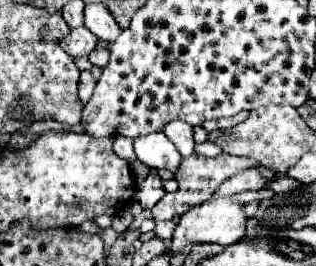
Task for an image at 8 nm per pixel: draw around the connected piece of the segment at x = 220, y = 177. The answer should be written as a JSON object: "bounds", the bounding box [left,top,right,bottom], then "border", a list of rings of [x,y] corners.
{"bounds":[152,154,276,220],"border":[[[192,154],[192,156],[184,158],[182,164],[180,164],[180,168],[178,168],[178,172],[174,174],[176,182],[180,184],[180,190],[178,190],[176,194],[168,194],[168,192],[164,194],[164,198],[152,208],[154,220],[172,220],[174,216],[182,216],[182,214],[188,212],[190,208],[194,208],[194,206],[198,206],[198,204],[210,200],[210,196],[214,194],[214,190],[216,190],[226,178],[230,178],[230,176],[242,172],[242,170],[248,170],[248,168],[256,168],[256,170],[262,174],[262,178],[266,178],[266,180],[272,180],[272,178],[276,176],[274,170],[262,166],[260,162],[256,162],[256,160],[252,160],[252,158],[232,156],[232,154],[220,154],[220,156],[216,156],[216,158],[204,158],[204,156]]]}

